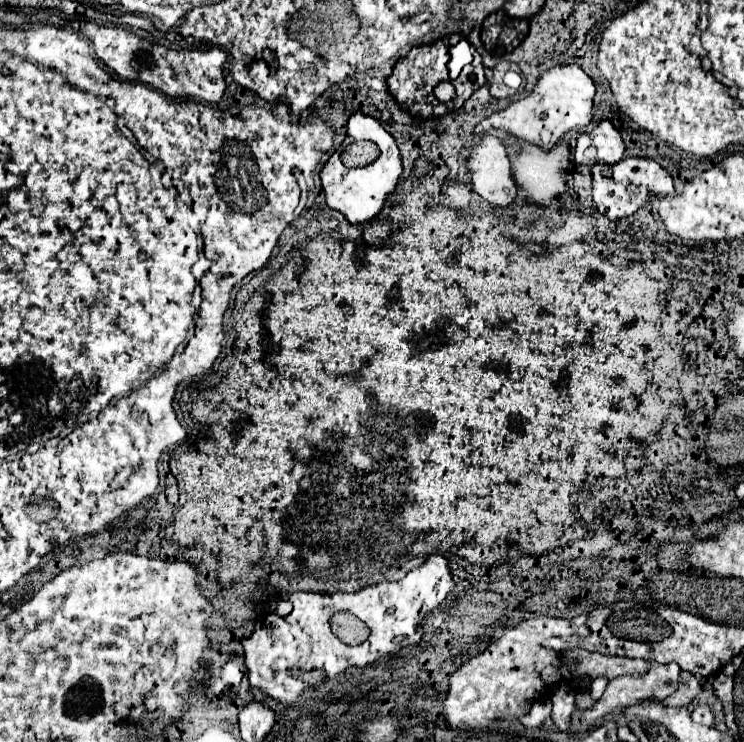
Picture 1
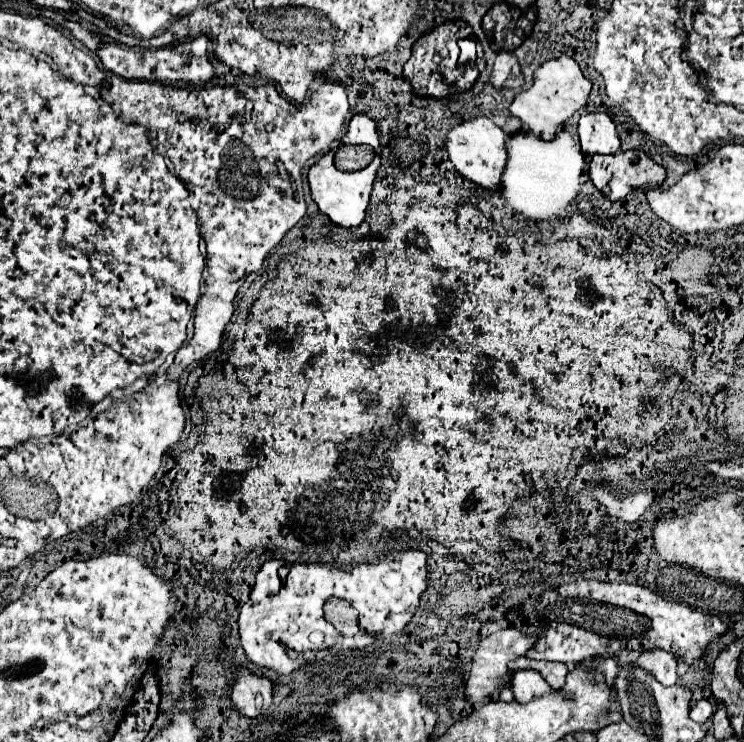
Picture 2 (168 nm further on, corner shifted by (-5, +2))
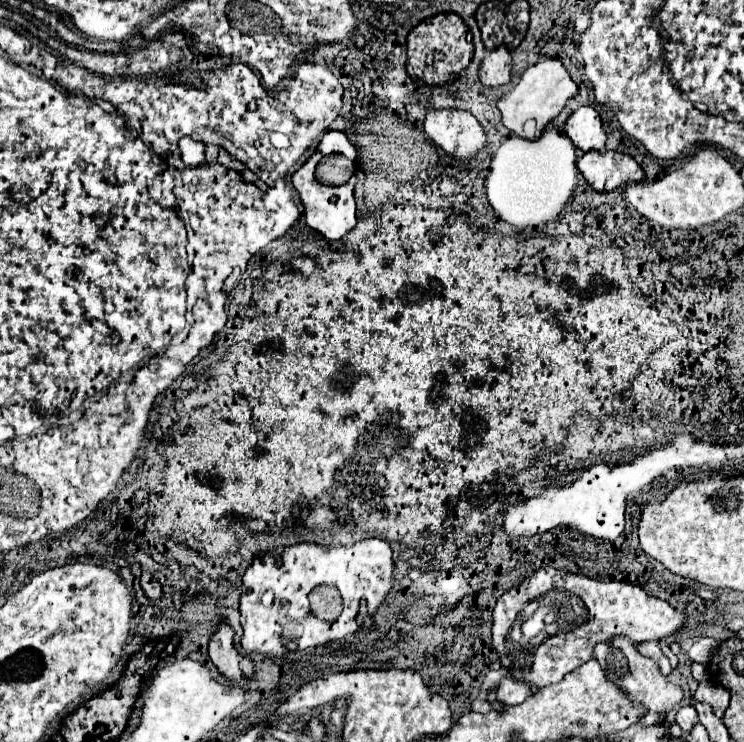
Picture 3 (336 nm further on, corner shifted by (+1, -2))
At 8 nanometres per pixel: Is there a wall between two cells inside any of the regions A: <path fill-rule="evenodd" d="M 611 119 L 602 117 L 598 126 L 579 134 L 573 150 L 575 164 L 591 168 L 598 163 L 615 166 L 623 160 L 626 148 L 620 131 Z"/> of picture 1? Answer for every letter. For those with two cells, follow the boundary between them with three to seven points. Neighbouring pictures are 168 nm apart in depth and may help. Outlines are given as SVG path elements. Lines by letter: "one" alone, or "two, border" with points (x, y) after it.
A: one

